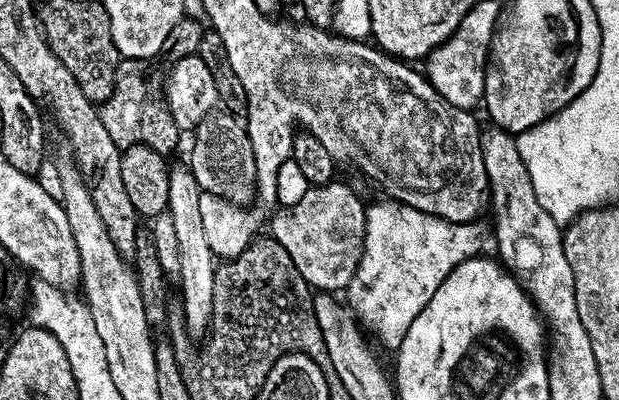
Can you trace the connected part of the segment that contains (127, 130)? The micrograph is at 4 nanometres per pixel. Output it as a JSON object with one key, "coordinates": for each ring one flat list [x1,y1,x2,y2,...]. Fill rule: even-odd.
{"coordinates":[[158,58,151,60,123,59,116,70,112,94,106,100,101,101,100,113,104,127,108,130,112,141,118,144,122,150,131,148,133,144,146,144,152,150,159,152,161,156,169,157,170,151,178,144,180,130,168,110,164,95,164,77,167,75,168,68,165,63,162,65,160,61,161,59]]}

